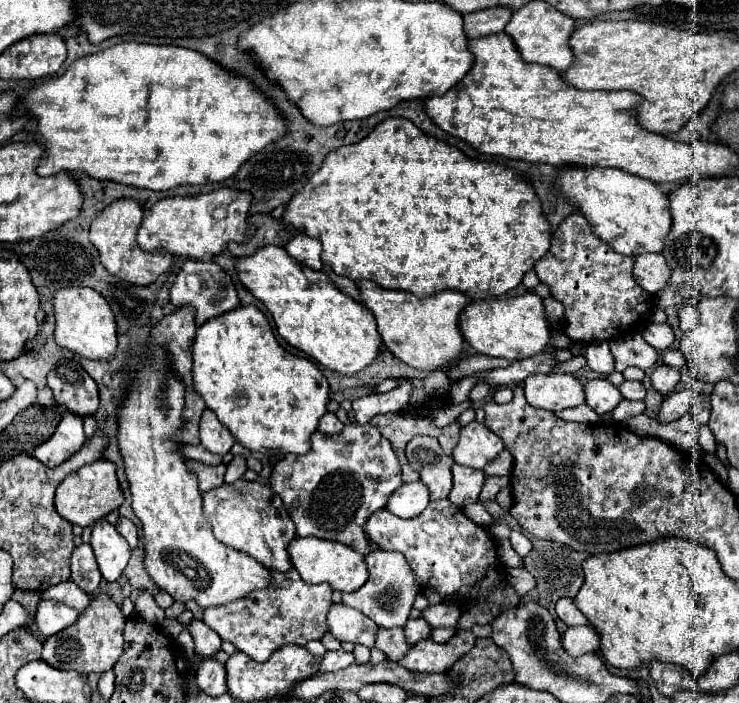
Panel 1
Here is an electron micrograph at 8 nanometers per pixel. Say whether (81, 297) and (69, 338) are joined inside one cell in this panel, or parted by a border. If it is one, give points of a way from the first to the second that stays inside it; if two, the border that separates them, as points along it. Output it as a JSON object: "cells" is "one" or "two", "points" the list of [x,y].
{"cells":"one","points":[[83,320]]}

